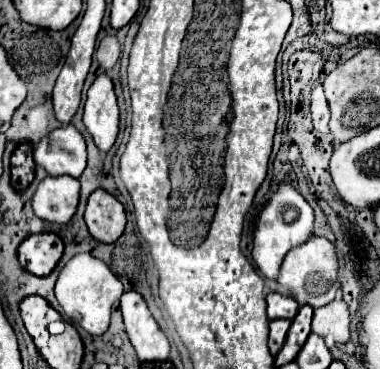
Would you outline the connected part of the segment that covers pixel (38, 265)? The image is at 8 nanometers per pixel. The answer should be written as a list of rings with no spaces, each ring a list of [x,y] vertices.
[[[55,233],[29,235],[19,245],[19,263],[25,271],[45,277],[53,271],[63,255],[63,241]]]

